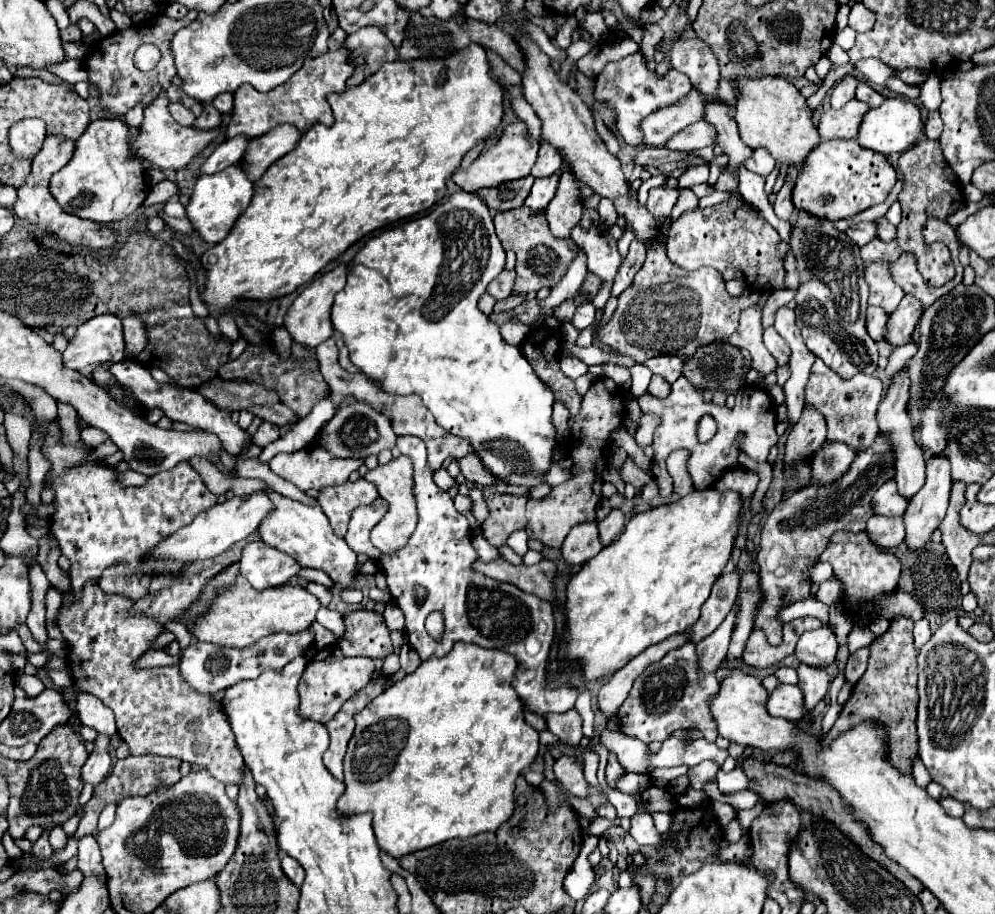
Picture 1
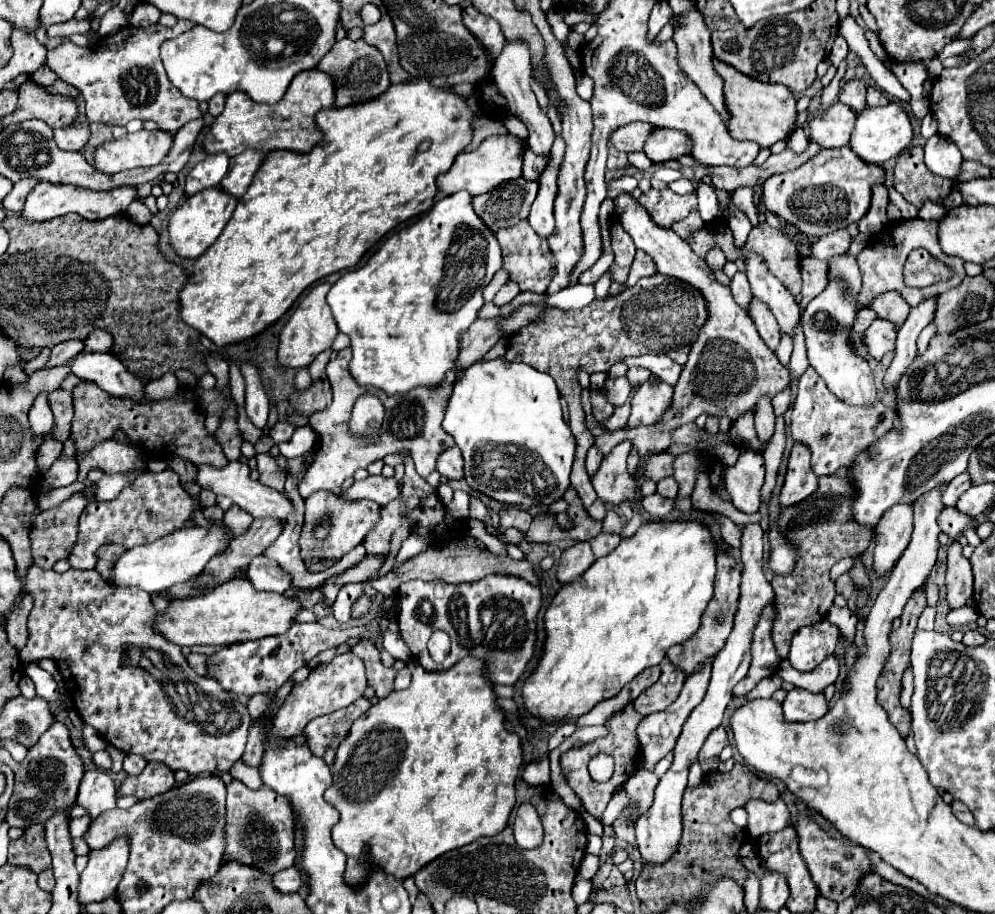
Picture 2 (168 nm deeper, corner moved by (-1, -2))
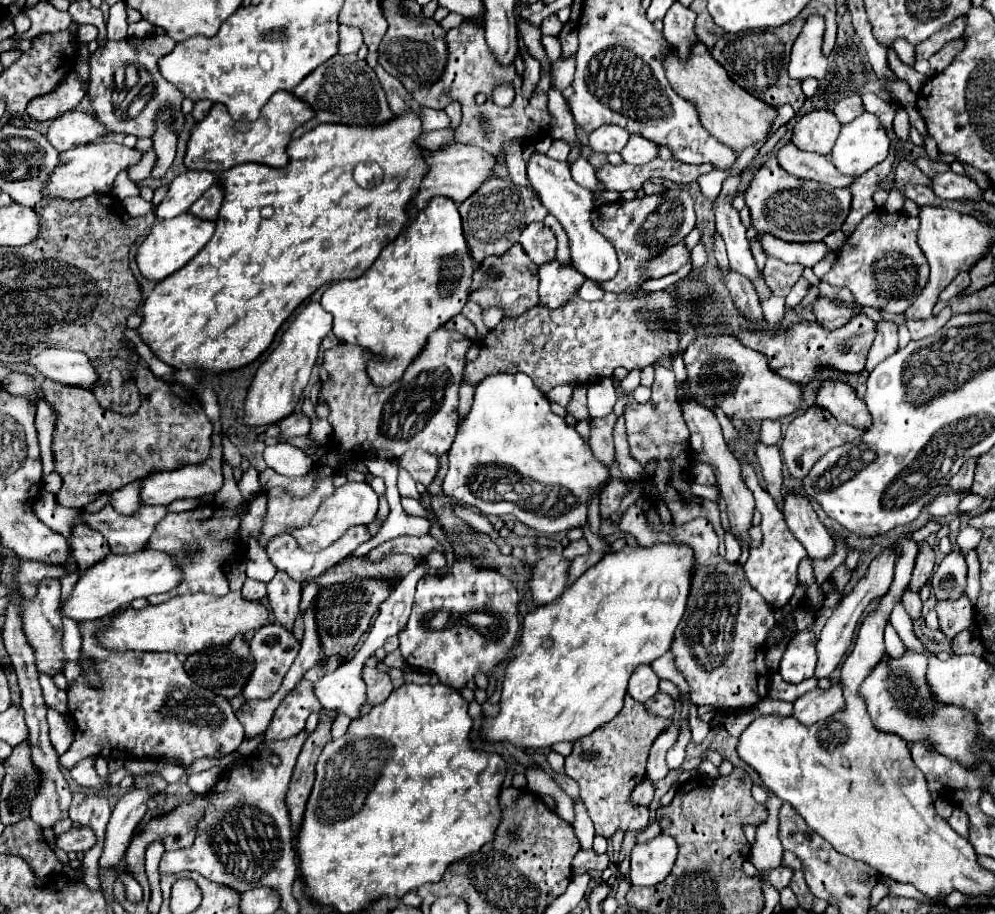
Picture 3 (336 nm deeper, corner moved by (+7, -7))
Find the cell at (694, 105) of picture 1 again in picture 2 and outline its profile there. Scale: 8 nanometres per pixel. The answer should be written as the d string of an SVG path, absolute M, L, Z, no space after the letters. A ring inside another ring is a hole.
M631 122L627 126L617 128L609 140L621 152L635 152L635 150L643 150L643 144L653 130L655 128L647 122Z

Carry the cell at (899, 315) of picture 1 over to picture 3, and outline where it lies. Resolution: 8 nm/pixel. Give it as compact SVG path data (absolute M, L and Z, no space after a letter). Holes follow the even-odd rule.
M855 315L851 323L835 331L827 331L821 325L809 325L805 321L805 323L793 325L789 331L779 333L779 335L769 335L767 331L739 329L737 337L745 347L767 355L769 367L781 377L795 383L807 383L815 377L821 365L831 365L845 373L861 373L865 369L867 351L875 339L875 321L865 315Z

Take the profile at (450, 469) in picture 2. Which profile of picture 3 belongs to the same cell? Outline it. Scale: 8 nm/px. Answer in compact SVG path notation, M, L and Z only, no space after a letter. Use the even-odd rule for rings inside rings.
M407 451L403 459L399 459L399 465L411 473L411 477L425 487L431 485L431 481L439 473L439 457L425 453L425 451Z

